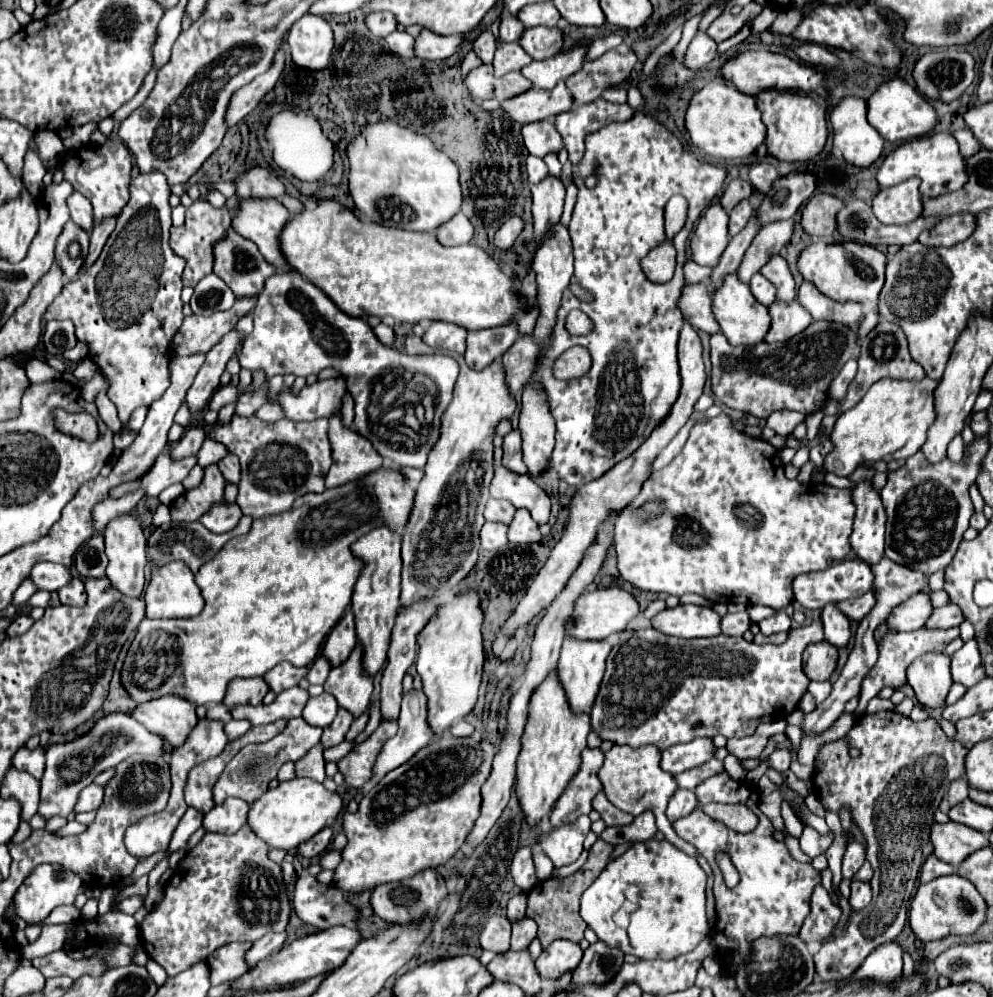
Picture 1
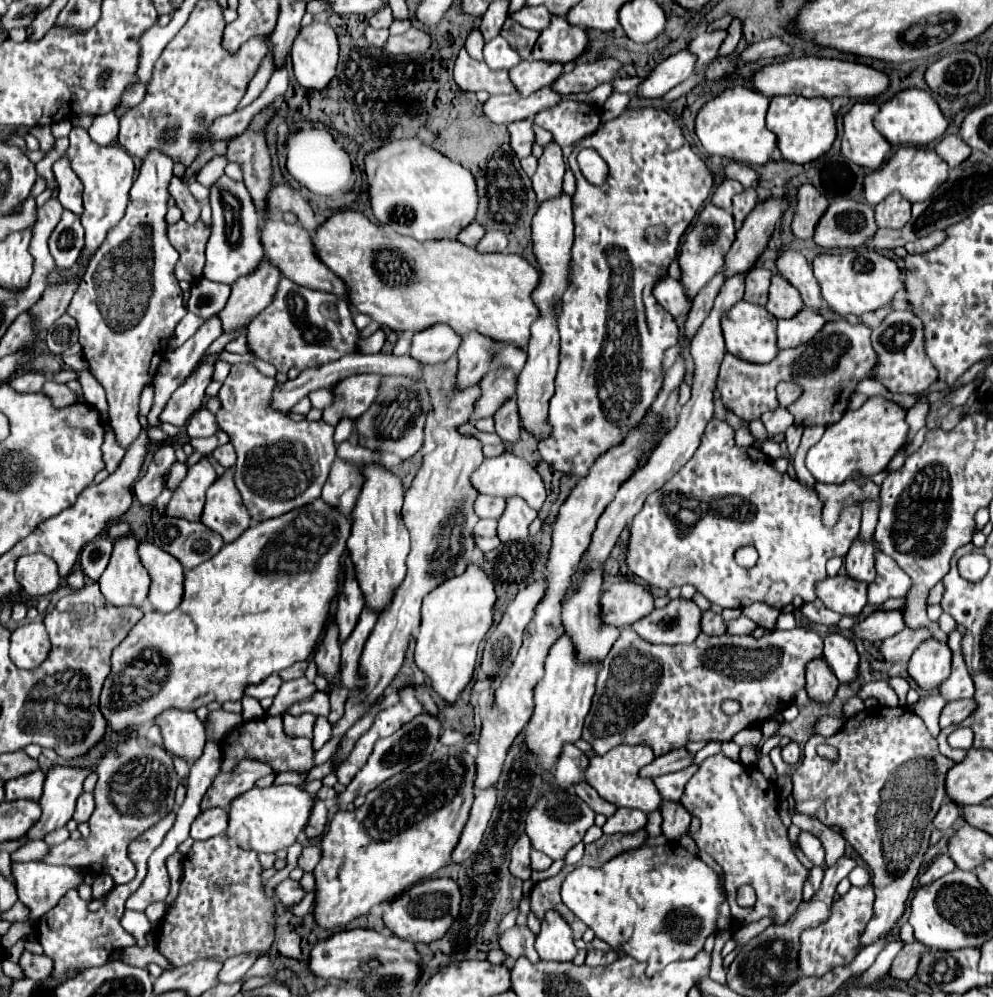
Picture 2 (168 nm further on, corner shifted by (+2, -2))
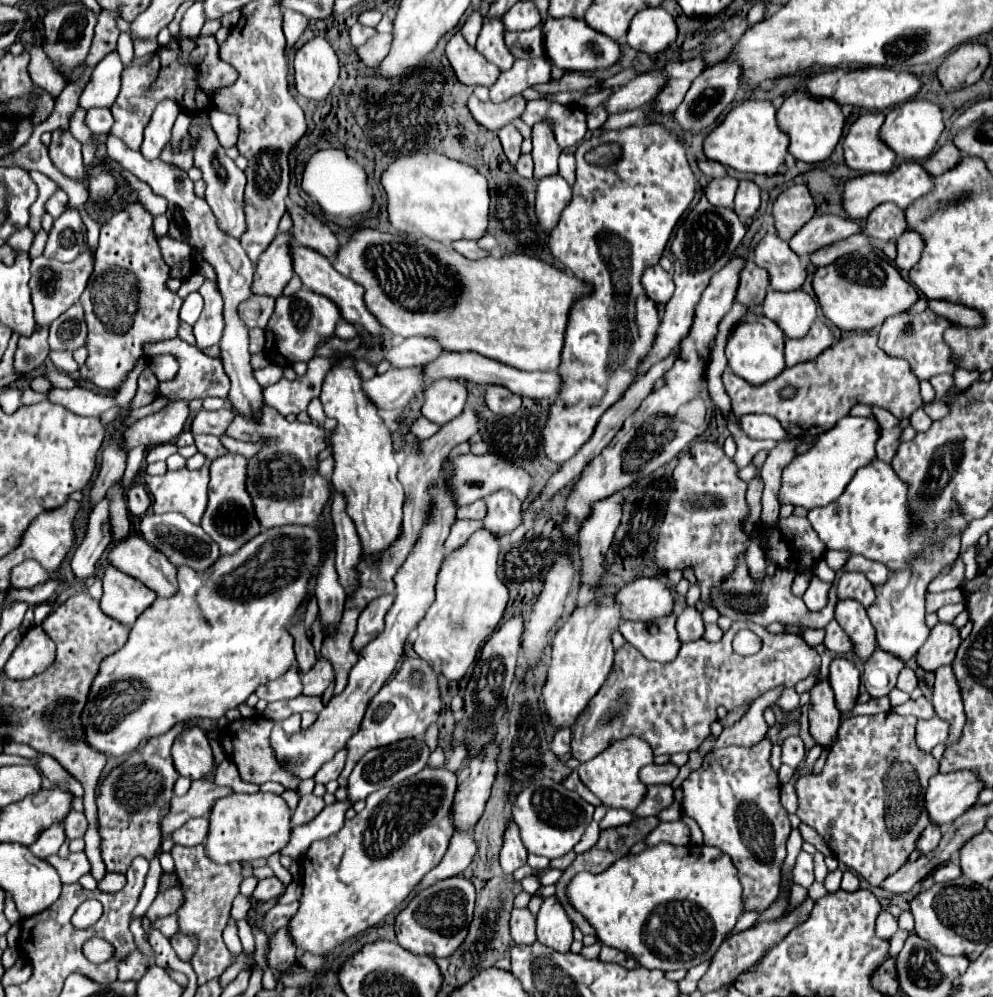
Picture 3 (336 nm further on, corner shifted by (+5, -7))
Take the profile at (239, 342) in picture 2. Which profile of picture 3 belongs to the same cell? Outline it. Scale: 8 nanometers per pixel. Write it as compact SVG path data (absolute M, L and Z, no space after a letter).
M264 402L262 418L248 420L236 414L230 422L228 436L242 442L260 442L262 448L248 460L246 490L254 504L254 516L262 528L284 524L316 524L322 520L330 500L330 480L318 472L318 454L326 448L326 432L314 424L288 422L278 410Z

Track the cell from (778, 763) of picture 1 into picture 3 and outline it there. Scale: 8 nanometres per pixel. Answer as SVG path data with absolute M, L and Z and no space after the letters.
M790 736L782 744L782 764L788 764L790 768L798 768L806 756L804 744L800 736Z

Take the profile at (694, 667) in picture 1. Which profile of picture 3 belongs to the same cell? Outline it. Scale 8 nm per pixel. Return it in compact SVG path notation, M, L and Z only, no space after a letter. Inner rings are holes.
M734 622L730 630L724 634L720 642L708 642L708 640L696 640L688 642L680 648L680 654L674 662L662 664L644 658L632 644L624 644L614 654L614 666L608 674L604 686L598 690L598 694L588 704L588 710L576 720L576 726L572 726L572 756L580 762L592 760L598 754L602 754L612 742L638 736L646 740L652 746L652 752L658 754L676 754L676 752L692 752L700 748L700 744L710 736L710 726L718 720L716 708L724 706L728 712L736 710L740 706L746 706L754 702L764 692L776 690L780 686L794 688L800 680L808 678L810 674L820 672L820 654L808 646L800 636L794 634L768 634L766 628L756 626L752 622ZM742 628L754 630L756 636L762 640L762 648L754 656L740 656L732 650L732 640L736 632Z

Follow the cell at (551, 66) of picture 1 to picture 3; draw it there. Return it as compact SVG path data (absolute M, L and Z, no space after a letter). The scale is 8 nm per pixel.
M528 58L528 60L516 60L514 66L500 74L496 84L490 88L490 100L492 102L504 102L516 94L522 94L526 88L532 88L536 84L550 82L550 64L546 58Z

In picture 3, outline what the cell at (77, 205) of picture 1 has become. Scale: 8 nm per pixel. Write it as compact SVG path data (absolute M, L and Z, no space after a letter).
M54 130L52 132L52 142L48 146L52 164L64 176L68 176L68 178L72 178L76 182L84 182L86 180L80 146L82 144L70 132L62 132L62 130Z

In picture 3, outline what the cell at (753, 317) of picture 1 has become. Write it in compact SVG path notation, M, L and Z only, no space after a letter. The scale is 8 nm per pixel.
M746 312L744 318L734 326L728 342L726 342L726 358L728 366L734 374L748 380L750 384L764 384L776 374L780 374L784 364L784 334L782 330L768 318L764 318L758 312Z

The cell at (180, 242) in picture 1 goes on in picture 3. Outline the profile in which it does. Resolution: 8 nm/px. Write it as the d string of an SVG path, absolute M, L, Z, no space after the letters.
M162 236L158 238L162 256L166 260L166 264L170 266L170 278L178 278L178 280L186 280L194 274L194 260L192 260L192 248L186 242L180 242L172 236Z

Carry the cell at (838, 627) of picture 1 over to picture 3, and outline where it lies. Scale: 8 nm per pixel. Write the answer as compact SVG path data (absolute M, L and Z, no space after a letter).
M834 658L830 664L828 678L836 694L836 706L840 708L840 712L850 710L856 704L858 686L860 686L860 672L854 666L854 662L846 658Z

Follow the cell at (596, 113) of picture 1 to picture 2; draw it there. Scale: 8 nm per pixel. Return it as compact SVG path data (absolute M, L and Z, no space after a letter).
M559 101L559 105L539 111L533 123L553 133L555 143L565 147L591 135L599 127L599 111L581 101Z

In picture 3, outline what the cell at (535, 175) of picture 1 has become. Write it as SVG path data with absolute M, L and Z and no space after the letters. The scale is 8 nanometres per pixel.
M522 154L514 168L516 168L516 172L518 172L520 176L532 178L532 158L530 158L530 154Z

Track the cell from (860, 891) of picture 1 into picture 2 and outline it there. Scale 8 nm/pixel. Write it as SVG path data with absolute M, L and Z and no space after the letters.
M873 885L865 887L851 887L841 899L833 901L831 917L813 929L805 929L801 933L801 947L799 947L799 969L803 977L823 977L837 965L849 965L859 953L861 935L867 927L867 921L873 917Z

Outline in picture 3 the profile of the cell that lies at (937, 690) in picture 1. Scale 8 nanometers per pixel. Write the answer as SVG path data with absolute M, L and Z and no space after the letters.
M938 622L924 646L916 654L916 662L922 670L936 672L940 666L948 666L954 662L954 654L960 646L962 638L958 636L958 630L952 624Z

